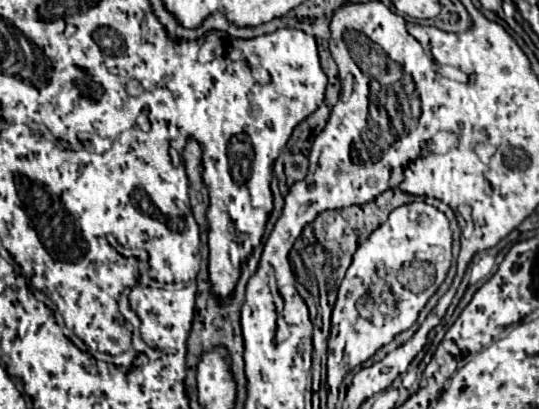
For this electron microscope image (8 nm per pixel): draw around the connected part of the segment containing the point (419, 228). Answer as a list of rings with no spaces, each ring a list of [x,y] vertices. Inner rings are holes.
[[[411,203],[397,207],[389,219],[377,227],[369,235],[367,241],[363,241],[355,255],[353,263],[347,269],[339,293],[337,303],[333,307],[331,315],[331,335],[329,335],[329,359],[327,359],[327,383],[329,391],[337,393],[341,381],[345,375],[355,369],[357,365],[363,365],[369,361],[383,345],[391,343],[399,333],[413,327],[417,321],[421,309],[427,305],[427,301],[435,295],[443,279],[447,277],[447,271],[451,267],[451,229],[447,217],[437,211],[435,207],[427,203]]]

